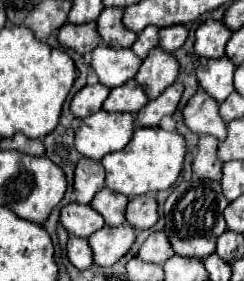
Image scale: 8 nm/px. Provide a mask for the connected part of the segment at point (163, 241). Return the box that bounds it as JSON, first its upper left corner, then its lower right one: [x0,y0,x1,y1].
[137,232,173,264]

